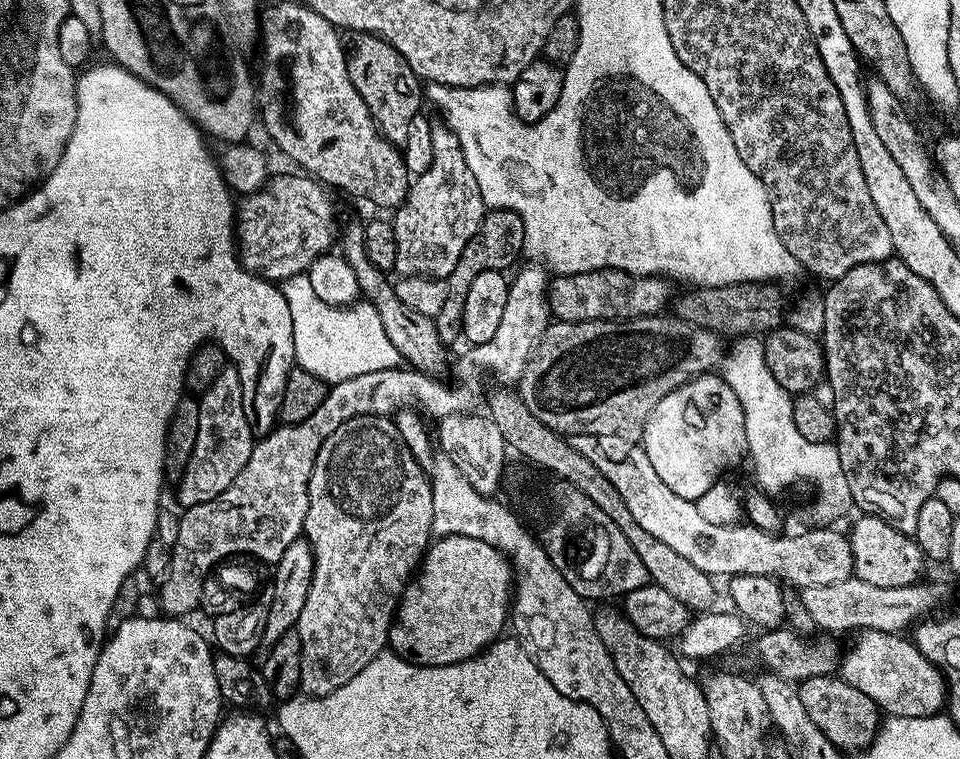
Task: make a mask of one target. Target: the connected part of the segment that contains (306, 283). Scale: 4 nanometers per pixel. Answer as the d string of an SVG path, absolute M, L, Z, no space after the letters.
M291 276L283 281L282 291L290 306L290 318L294 322L295 363L302 370L319 376L331 386L358 374L370 374L372 370L390 370L401 367L398 350L392 347L382 318L373 304L357 302L351 306L336 308L322 302L310 286L310 278Z

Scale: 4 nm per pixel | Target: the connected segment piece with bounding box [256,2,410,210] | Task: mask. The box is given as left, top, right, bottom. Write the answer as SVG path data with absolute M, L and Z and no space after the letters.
M304 2L272 4L269 8L267 5L259 21L258 40L261 45L264 43L264 57L260 60L260 76L258 72L256 107L259 123L264 123L269 138L280 147L282 155L289 156L300 167L297 169L329 189L341 188L380 208L399 208L408 196L410 173L404 165L401 149L376 129L366 102L362 102L362 94L358 94L354 82L350 82L346 48L340 45L341 33Z

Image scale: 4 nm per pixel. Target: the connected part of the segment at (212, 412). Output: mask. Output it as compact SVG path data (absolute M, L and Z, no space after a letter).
M225 366L222 374L218 374L218 378L214 378L214 386L210 386L210 390L203 393L200 400L198 442L194 442L194 454L190 454L190 462L184 473L180 475L178 481L180 489L176 492L176 496L181 500L184 508L193 508L202 502L210 502L210 498L218 498L218 494L222 494L222 490L226 490L238 478L242 466L246 466L246 462L250 458L254 443L254 435L252 436L252 428L248 425L248 420L250 421L250 416L244 410L240 370Z

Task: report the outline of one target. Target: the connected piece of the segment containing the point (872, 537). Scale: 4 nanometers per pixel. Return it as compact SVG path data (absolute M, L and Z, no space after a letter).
M860 514L857 517L848 536L854 554L852 570L855 579L883 588L917 583L921 579L920 571L926 565L926 557L923 550L916 545L915 539L907 532L899 532L894 524L888 523L879 514Z

